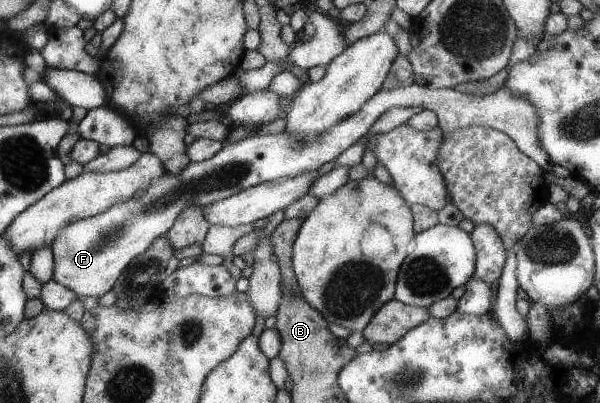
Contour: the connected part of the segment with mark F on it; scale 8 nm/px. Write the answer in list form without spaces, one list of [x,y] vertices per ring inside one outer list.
[[[414,84],[381,89],[370,96],[353,115],[333,124],[314,141],[304,141],[301,137],[282,131],[266,136],[248,135],[235,143],[227,142],[209,159],[189,162],[178,174],[166,172],[140,196],[131,196],[98,214],[70,223],[61,229],[53,240],[52,279],[75,292],[78,297],[100,298],[113,287],[130,260],[144,252],[155,238],[164,235],[186,206],[193,204],[203,209],[210,203],[221,201],[261,182],[293,177],[304,171],[318,169],[325,162],[336,159],[344,149],[367,134],[370,125],[385,110],[418,105],[436,114],[437,126],[442,131],[452,132],[454,129],[476,126],[506,133],[530,160],[541,165],[543,172],[553,175],[551,168],[554,163],[539,145],[536,107],[526,97],[500,87],[485,95],[468,95],[450,87],[429,89]]]

